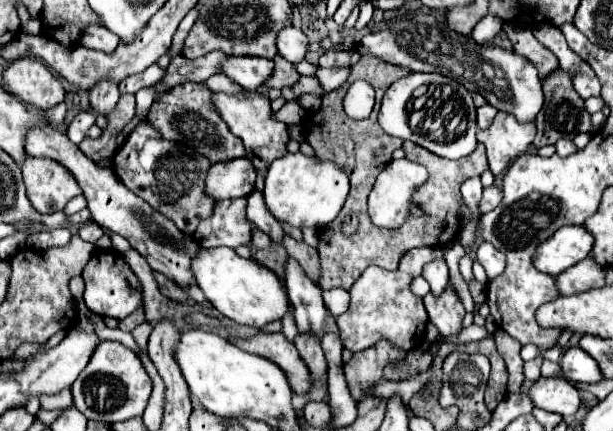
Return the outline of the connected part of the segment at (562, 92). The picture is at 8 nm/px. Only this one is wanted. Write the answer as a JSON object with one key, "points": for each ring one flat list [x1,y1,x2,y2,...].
{"points":[[555,69,543,79,543,93,545,93,545,105,539,111,535,123,537,123,537,137,533,141,533,147,553,145,559,139,575,139,579,133,591,131,591,115,583,107,583,99,573,89,573,77,569,71]]}

